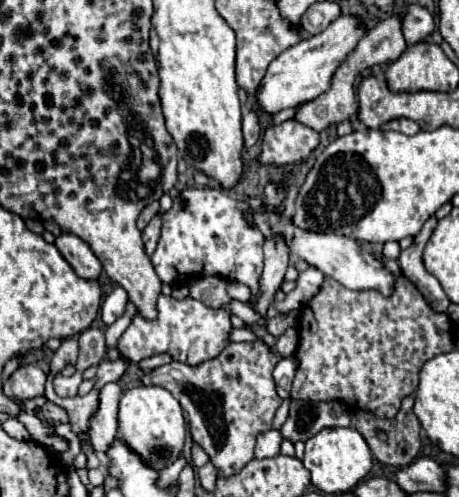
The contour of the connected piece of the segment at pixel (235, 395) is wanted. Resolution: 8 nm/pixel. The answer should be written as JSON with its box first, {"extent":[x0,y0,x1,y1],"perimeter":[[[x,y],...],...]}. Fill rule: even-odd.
{"extent":[143,342,281,478],"perimeter":[[[231,342],[215,360],[199,364],[199,368],[171,362],[147,372],[143,384],[167,388],[181,402],[189,416],[193,442],[207,452],[219,476],[229,478],[253,460],[257,434],[271,430],[273,416],[281,406],[271,376],[279,360],[265,342]]]}

